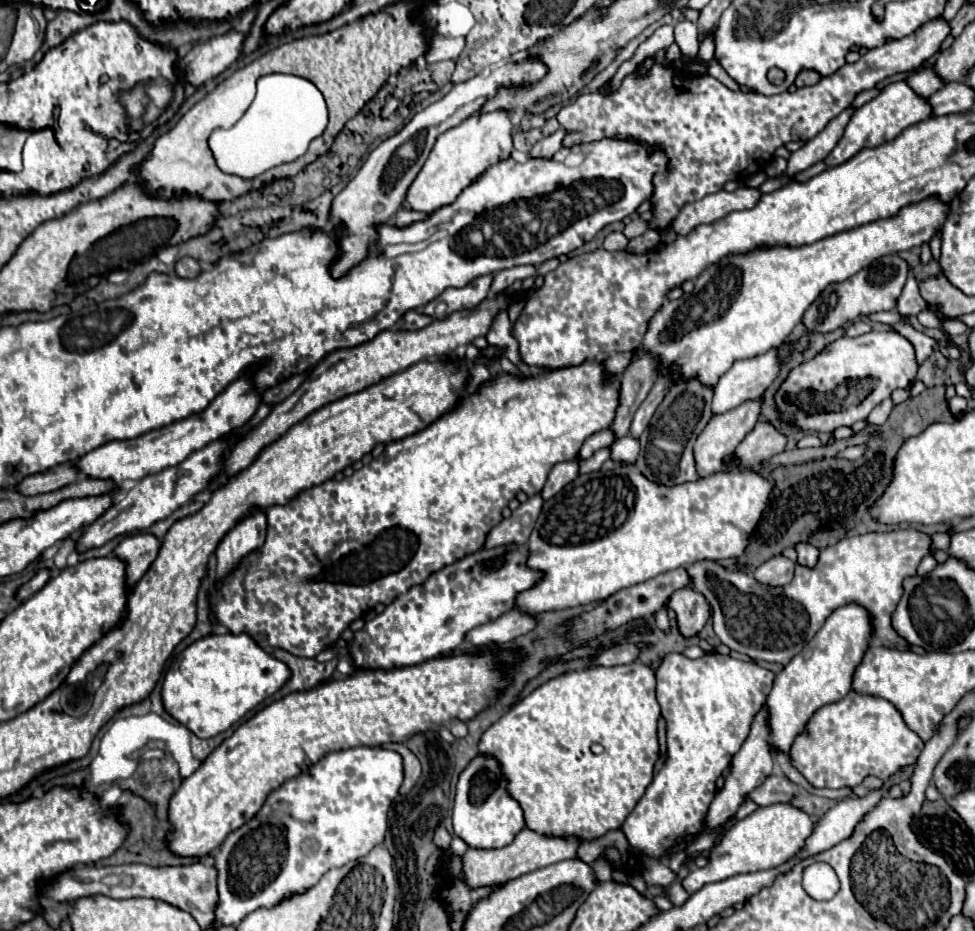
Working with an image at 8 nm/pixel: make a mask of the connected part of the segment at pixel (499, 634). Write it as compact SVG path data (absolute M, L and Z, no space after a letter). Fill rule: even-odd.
M512 609L504 615L500 615L496 621L484 623L474 627L466 633L466 641L472 647L486 647L486 645L502 645L508 643L520 635L526 635L534 629L534 617L524 615L520 609Z

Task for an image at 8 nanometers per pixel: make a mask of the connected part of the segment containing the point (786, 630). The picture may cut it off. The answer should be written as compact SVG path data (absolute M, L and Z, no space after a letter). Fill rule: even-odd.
M916 529L842 539L820 551L816 567L796 565L794 579L782 587L760 585L752 575L730 571L712 559L694 561L686 571L694 589L700 591L712 607L714 633L720 643L752 659L786 665L818 633L832 611L850 603L870 613L874 639L888 649L910 651L910 643L892 627L892 613L904 593L904 579L916 575L916 567L922 557L928 555L930 543L932 539Z

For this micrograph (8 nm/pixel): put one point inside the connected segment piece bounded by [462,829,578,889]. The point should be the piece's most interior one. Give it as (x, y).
(529, 851)

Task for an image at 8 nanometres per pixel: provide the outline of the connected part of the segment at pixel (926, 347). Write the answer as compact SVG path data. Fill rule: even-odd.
M894 325L894 329L900 331L904 337L910 339L910 343L912 343L914 349L916 349L916 361L918 361L918 365L922 365L922 363L932 355L932 349L940 343L938 339L932 339L932 337L920 333L920 331L916 331L916 329L912 329L910 325Z

